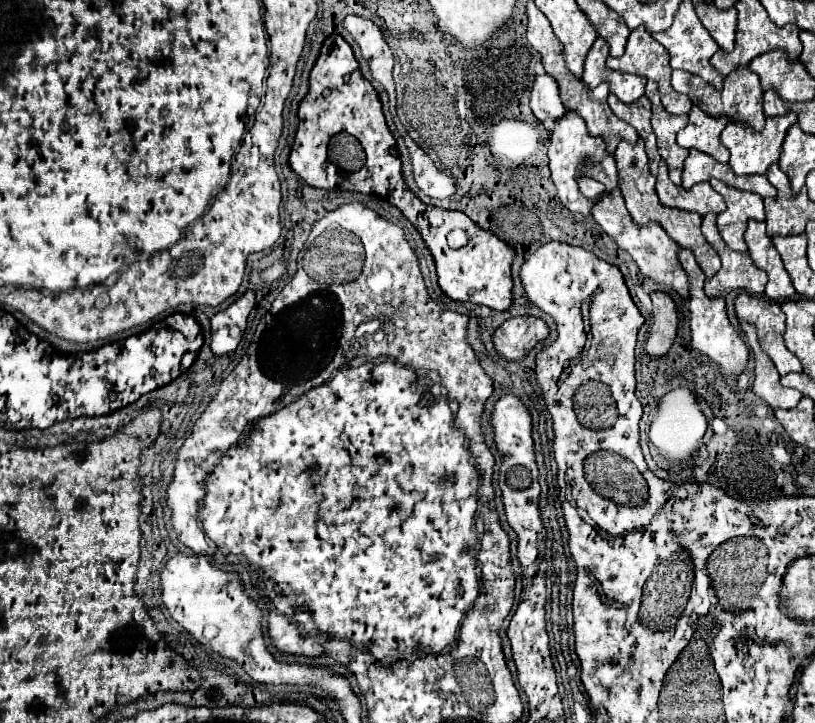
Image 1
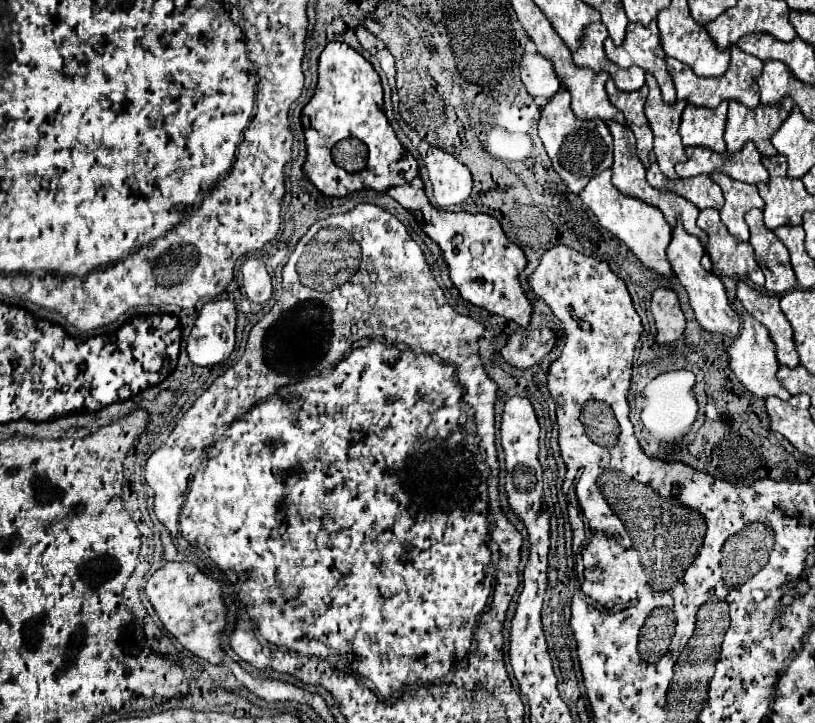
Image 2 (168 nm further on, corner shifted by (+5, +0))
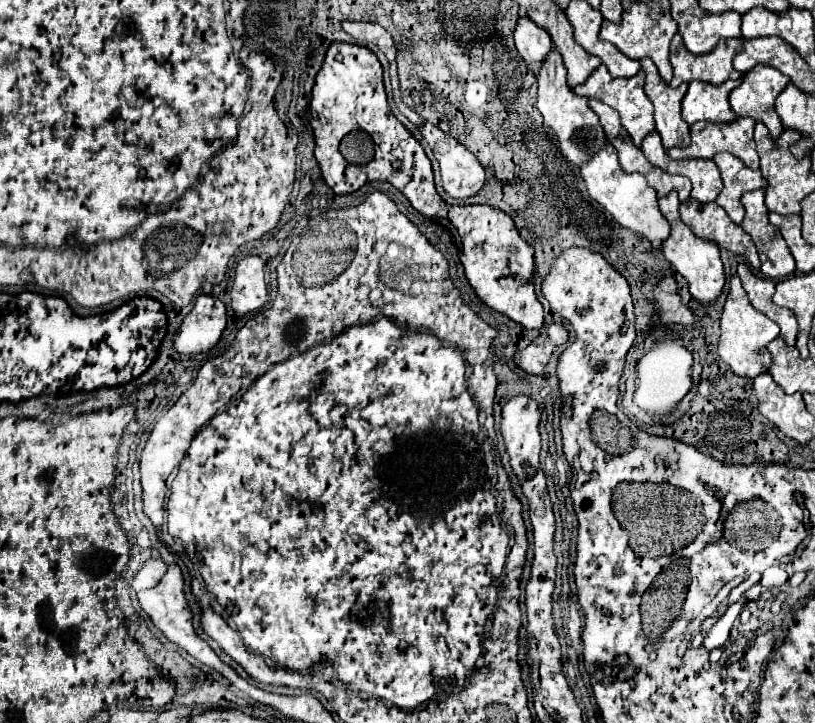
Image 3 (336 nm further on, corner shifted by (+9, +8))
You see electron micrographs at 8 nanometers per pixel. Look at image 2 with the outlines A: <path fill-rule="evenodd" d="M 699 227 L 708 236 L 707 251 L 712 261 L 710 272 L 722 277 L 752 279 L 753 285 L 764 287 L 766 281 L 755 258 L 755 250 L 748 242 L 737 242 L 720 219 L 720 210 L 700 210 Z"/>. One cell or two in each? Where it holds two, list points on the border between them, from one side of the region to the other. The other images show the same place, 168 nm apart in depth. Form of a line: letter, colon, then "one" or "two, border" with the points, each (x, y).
A: one

